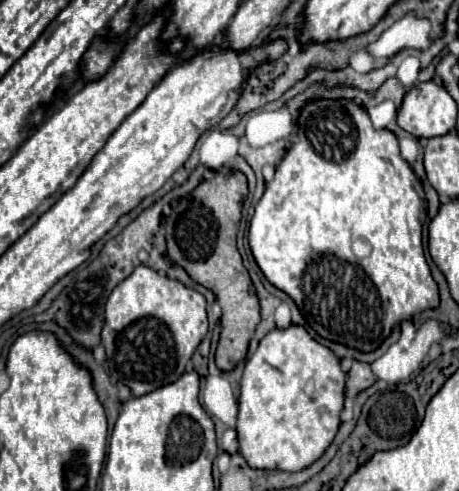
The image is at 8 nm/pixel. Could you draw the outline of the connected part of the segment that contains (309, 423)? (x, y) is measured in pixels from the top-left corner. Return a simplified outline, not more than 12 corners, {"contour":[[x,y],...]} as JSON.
{"contour":[[303,326],[241,376],[239,454],[297,472],[333,442],[347,374]]}

